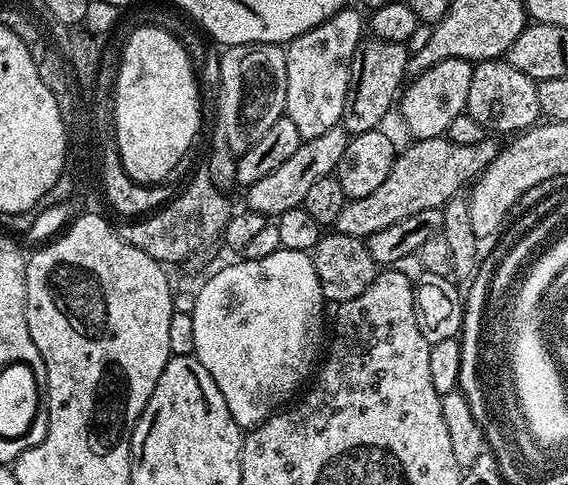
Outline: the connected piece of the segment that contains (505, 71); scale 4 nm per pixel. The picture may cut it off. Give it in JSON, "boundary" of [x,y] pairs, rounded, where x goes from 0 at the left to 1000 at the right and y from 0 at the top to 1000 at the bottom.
{"boundary":[[[852,122],[838,128],[831,142],[819,229],[833,241],[833,249],[847,249],[847,258],[856,262],[859,272],[919,274],[944,260],[952,245],[944,165],[917,151],[917,142],[903,142],[903,134],[886,122]]]}

